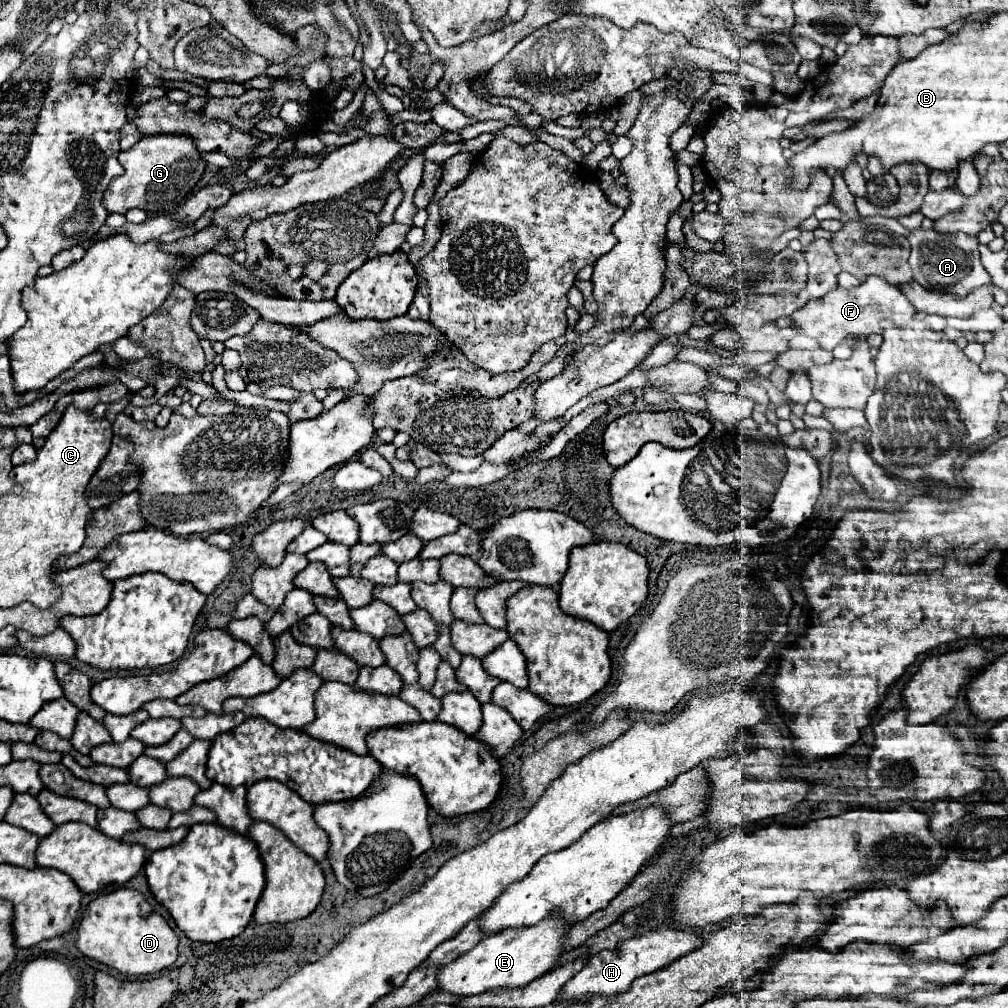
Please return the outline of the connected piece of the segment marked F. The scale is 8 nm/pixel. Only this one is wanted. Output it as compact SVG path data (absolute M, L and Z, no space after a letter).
M869 277L859 287L853 287L853 289L837 287L835 291L827 293L825 297L809 299L805 303L805 307L797 309L791 315L791 319L793 319L795 327L801 329L803 335L817 339L817 343L823 349L833 351L835 345L841 343L841 339L845 339L847 335L863 337L867 333L877 333L877 319L879 317L889 317L895 323L903 323L909 317L913 317L915 313L917 311L913 309L909 299L899 291L897 285L889 285L887 281L883 281L879 277Z

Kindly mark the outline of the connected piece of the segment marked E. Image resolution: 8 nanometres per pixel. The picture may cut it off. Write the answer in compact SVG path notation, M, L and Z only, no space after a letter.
M549 917L549 921L541 921L541 925L533 925L533 929L503 929L493 937L483 937L475 945L475 949L463 953L459 959L439 969L439 989L467 997L497 987L525 987L543 973L547 973L553 963L557 963L559 955L563 953L563 939L567 929L569 925L565 925L559 917Z

